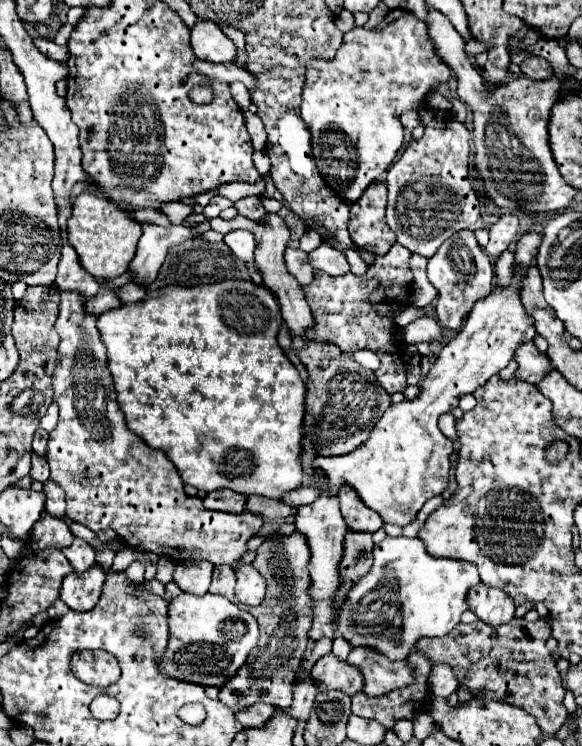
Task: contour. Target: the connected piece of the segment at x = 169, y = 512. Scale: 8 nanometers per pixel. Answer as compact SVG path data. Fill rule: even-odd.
M60 291L60 311L56 331L60 335L58 361L52 375L54 401L60 407L60 419L56 429L50 433L46 459L50 463L50 481L58 483L66 493L66 515L92 531L114 529L126 545L152 551L156 555L168 555L176 561L184 559L208 559L214 565L230 565L246 553L246 541L262 527L262 517L244 511L242 515L226 515L222 511L210 511L202 507L200 497L188 497L184 483L170 463L170 459L148 447L138 435L134 435L124 421L124 413L116 401L116 389L108 371L106 347L100 339L96 317L84 307L84 295L78 291Z

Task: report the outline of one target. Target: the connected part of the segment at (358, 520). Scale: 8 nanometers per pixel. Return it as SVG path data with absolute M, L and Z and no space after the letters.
M340 487L338 497L340 497L342 517L346 519L348 529L374 533L384 525L380 515L376 515L376 511L372 511L370 507L364 507L360 503L360 497L356 495L356 491L352 491L350 487Z

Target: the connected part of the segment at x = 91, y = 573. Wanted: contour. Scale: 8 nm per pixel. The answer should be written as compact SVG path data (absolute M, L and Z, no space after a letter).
M92 565L84 575L70 573L60 589L60 599L76 611L88 611L92 609L102 593L106 569L102 565Z

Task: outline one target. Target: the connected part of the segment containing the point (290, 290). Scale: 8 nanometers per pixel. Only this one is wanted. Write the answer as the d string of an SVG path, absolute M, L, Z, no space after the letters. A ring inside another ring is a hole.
M268 213L266 219L264 219L264 223L236 221L236 219L224 221L224 219L216 217L210 219L210 227L212 227L212 231L218 231L222 235L226 235L232 229L248 229L248 231L252 231L252 235L256 239L256 263L258 263L258 267L262 271L264 285L278 297L282 317L284 317L284 321L290 327L290 335L302 335L304 337L304 329L310 327L314 321L312 321L312 313L310 313L310 307L308 307L308 303L304 299L304 293L302 293L300 283L296 279L292 279L292 275L284 267L284 257L282 255L284 255L284 249L286 249L288 239L290 239L290 229L288 229L286 221L278 213Z

